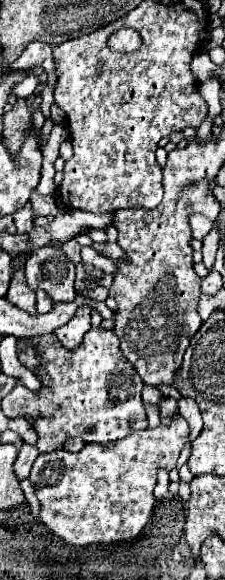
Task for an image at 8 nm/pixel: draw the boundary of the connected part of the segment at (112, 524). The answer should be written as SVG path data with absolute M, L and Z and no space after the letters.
M175 413L169 419L169 425L159 423L153 429L131 433L123 437L123 441L111 441L111 445L85 445L79 453L57 449L55 453L39 455L31 469L31 483L41 503L41 521L49 527L49 531L75 547L103 545L137 537L153 515L153 489L157 483L157 471L175 469L179 453L191 435L189 423L185 417L181 417L181 413Z

